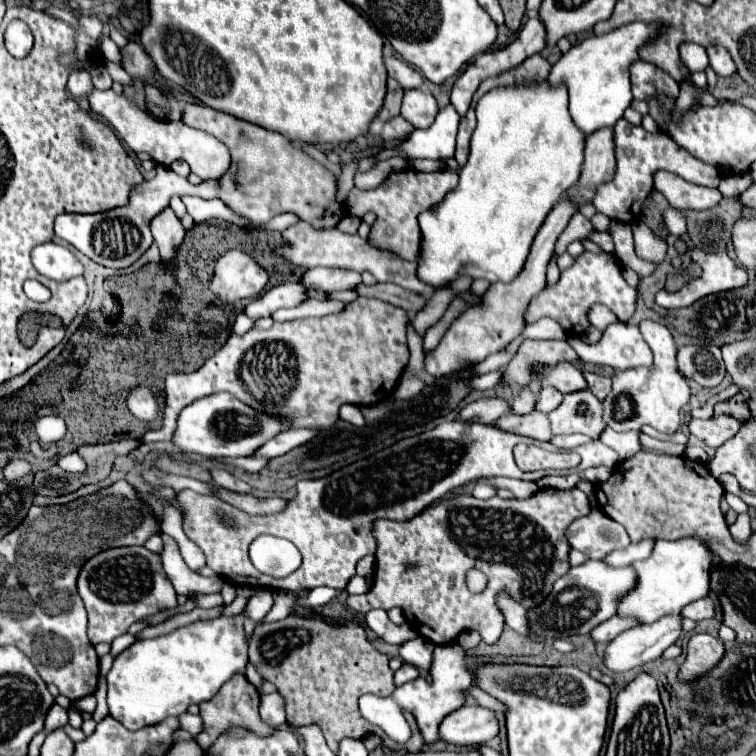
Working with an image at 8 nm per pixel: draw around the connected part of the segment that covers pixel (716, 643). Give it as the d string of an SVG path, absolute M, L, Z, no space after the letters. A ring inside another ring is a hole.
M697 633L687 643L687 657L679 669L679 681L693 681L695 675L703 673L709 667L715 667L725 655L725 645L721 639L715 639L709 633Z

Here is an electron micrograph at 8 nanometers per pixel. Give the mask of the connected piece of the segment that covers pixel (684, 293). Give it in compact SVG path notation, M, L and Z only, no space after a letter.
M693 249L691 257L695 263L701 265L701 269L703 269L701 277L689 281L683 289L679 289L675 293L661 289L655 295L657 305L663 305L665 309L689 307L697 299L707 297L711 293L719 293L719 291L747 285L747 271L743 267L739 267L725 251L703 253L701 249Z

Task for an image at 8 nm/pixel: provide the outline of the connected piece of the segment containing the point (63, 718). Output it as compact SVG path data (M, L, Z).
M53 705L51 707L51 711L47 713L47 717L45 717L45 731L47 733L51 733L51 731L55 731L55 729L59 729L59 727L65 727L69 723L69 715L67 715L67 709L63 709L61 705Z

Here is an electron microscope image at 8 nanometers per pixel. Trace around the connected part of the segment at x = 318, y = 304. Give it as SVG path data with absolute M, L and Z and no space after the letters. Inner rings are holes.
M308 298L295 308L282 308L274 312L274 321L294 320L306 317L323 317L325 315L341 312L345 303L337 300L317 300Z

